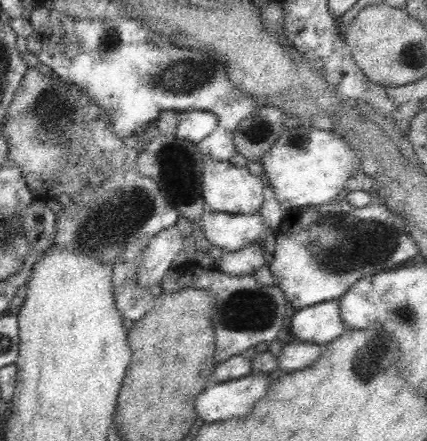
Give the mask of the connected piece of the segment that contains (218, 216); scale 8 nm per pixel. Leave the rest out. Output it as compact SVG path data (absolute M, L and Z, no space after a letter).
M206 209L198 225L202 228L204 236L208 239L215 252L222 248L227 248L228 252L241 250L251 243L262 242L263 237L270 232L270 229L264 224L260 213L251 215L228 214Z

